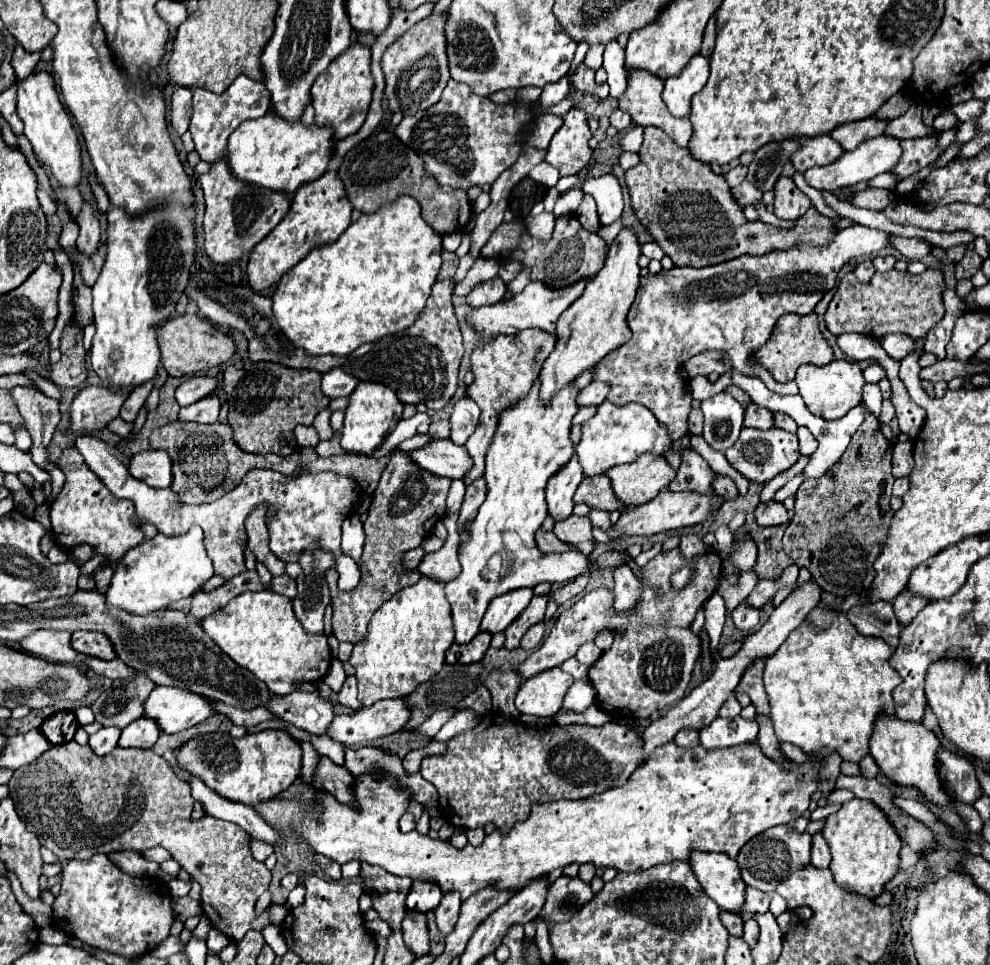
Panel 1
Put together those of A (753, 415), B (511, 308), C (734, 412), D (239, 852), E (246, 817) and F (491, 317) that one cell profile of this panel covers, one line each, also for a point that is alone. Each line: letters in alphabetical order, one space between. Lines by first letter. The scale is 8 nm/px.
A
B F
C
D
E

